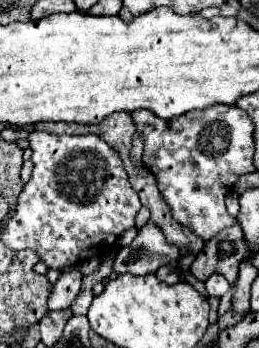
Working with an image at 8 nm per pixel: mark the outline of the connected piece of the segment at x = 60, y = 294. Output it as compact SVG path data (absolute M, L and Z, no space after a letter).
M75 268L71 272L61 272L55 288L49 296L49 308L51 310L65 310L71 306L71 302L75 300L75 296L81 290L81 272Z

